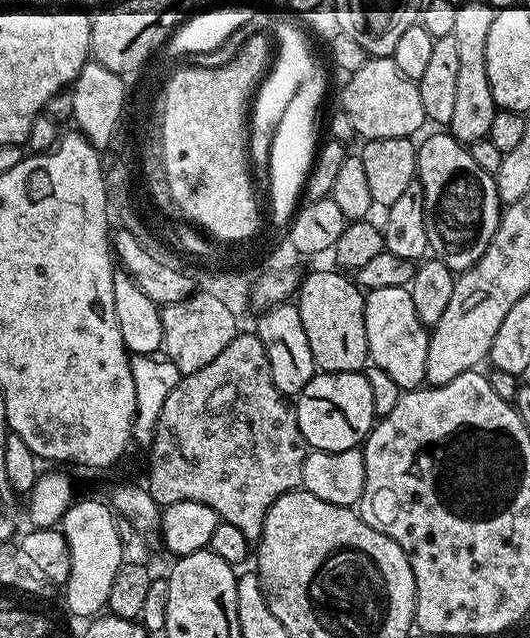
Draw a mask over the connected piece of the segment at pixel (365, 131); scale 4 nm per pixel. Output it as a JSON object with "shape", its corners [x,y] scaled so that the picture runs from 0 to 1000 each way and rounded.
{"shape":[[[698,89],[692,91],[679,108],[658,113],[653,138],[645,143],[643,172],[664,190],[670,213],[685,219],[694,218],[730,218],[732,215],[762,215],[772,218],[787,213],[787,205],[796,197],[806,197],[808,188],[800,177],[800,163],[792,160],[792,139],[783,125],[762,121],[755,108],[747,108],[747,96],[742,89]]]}

